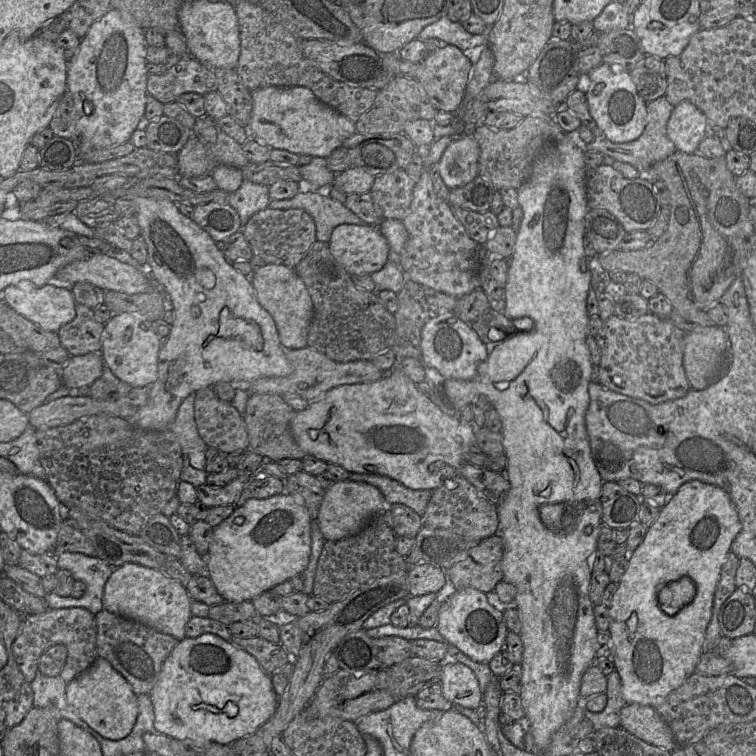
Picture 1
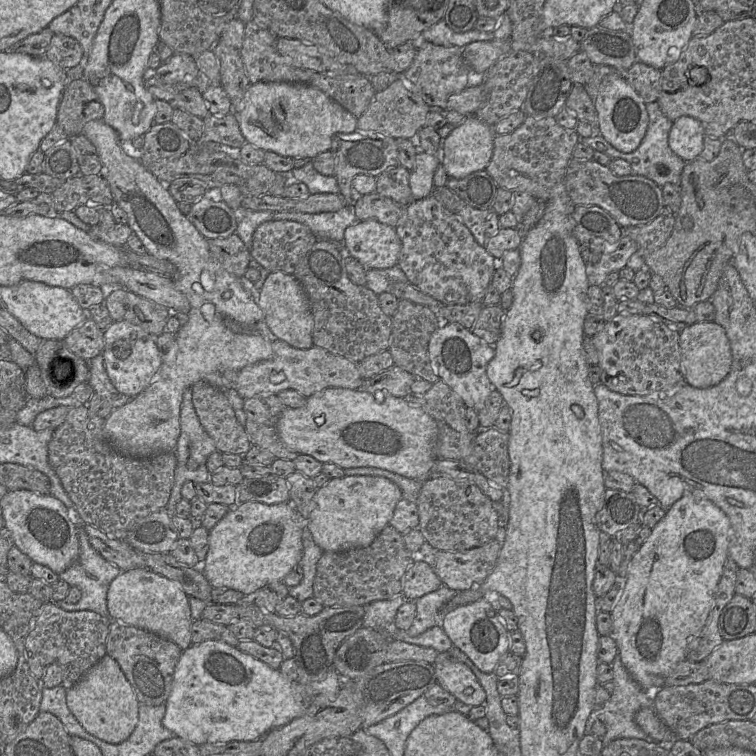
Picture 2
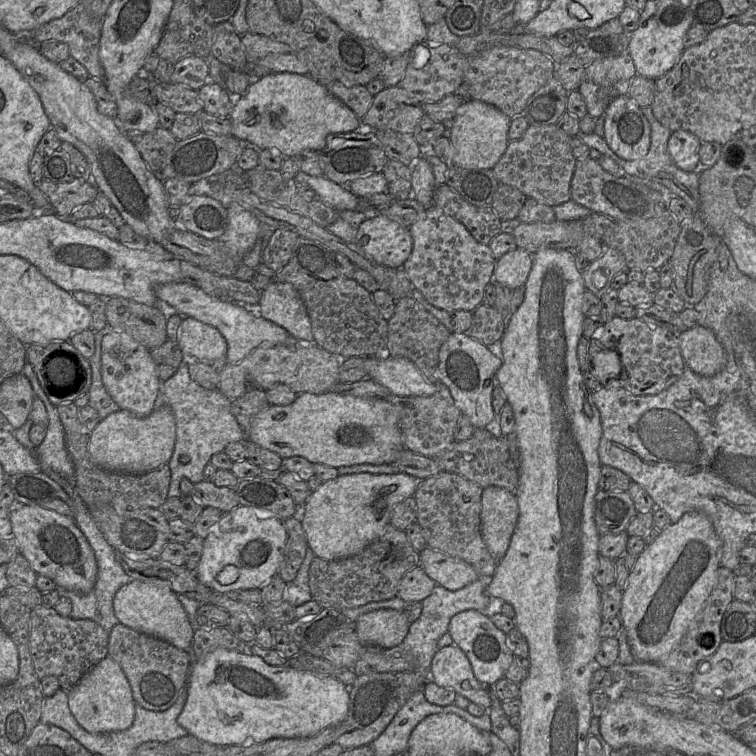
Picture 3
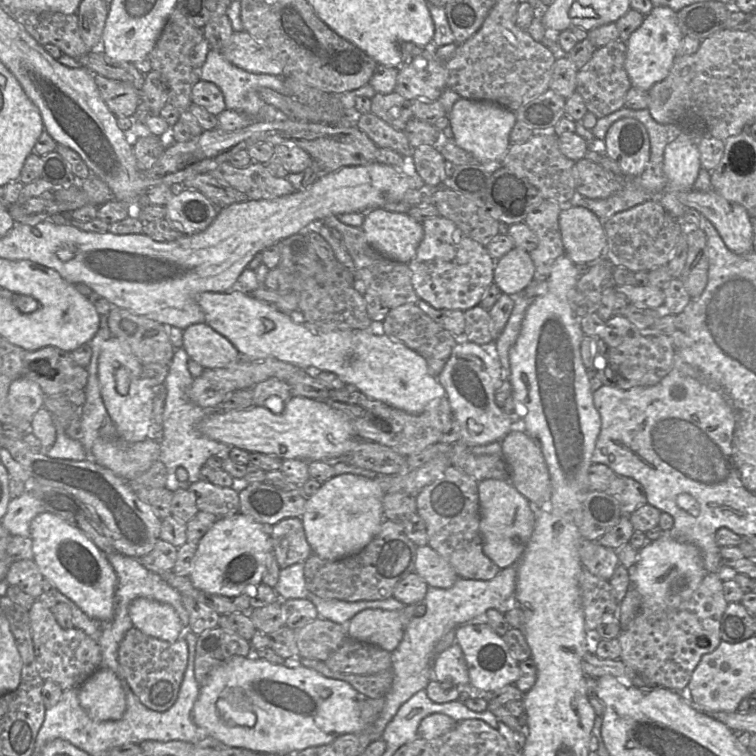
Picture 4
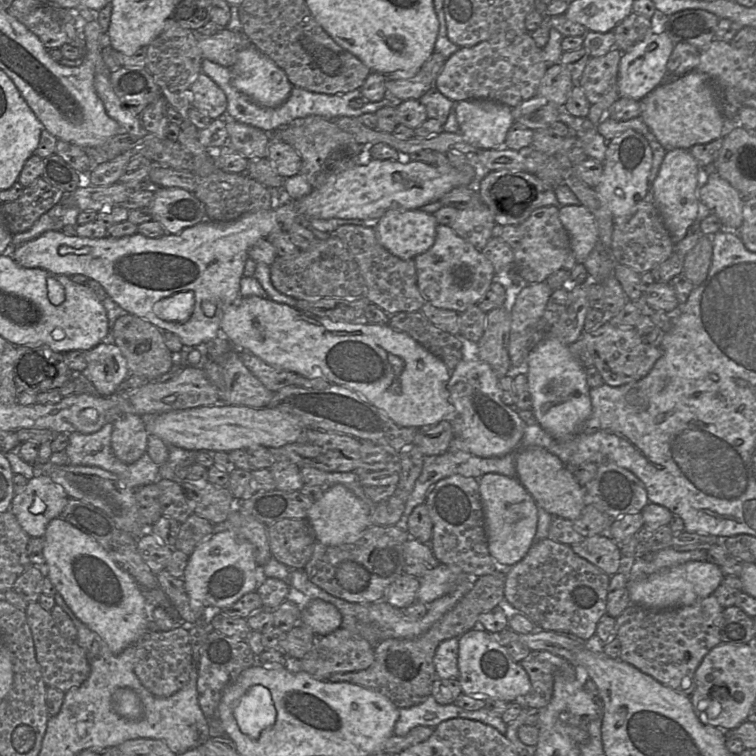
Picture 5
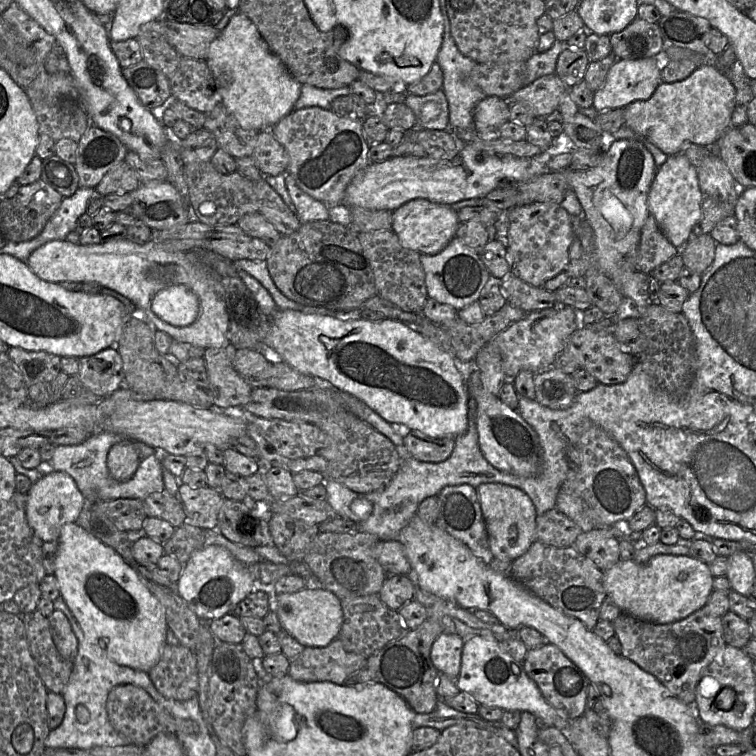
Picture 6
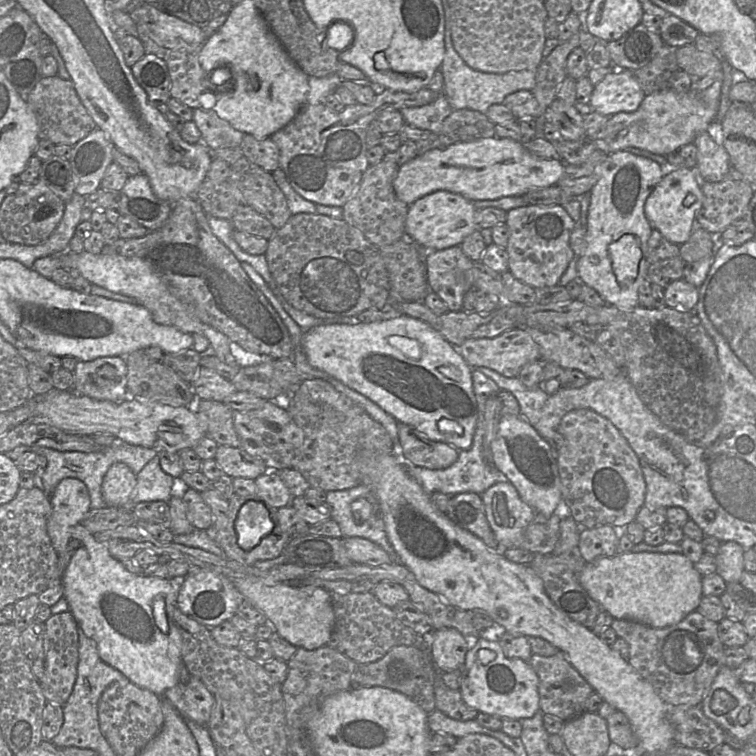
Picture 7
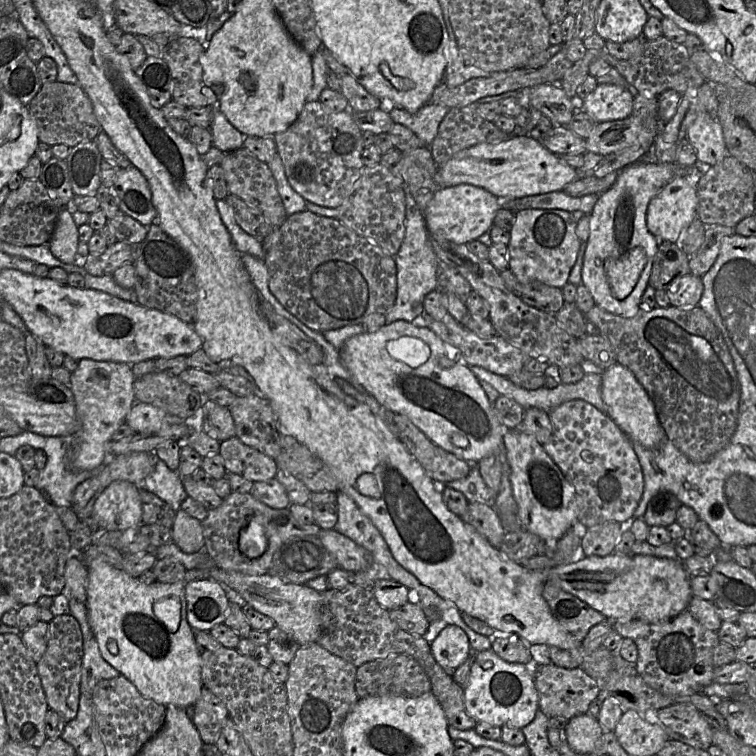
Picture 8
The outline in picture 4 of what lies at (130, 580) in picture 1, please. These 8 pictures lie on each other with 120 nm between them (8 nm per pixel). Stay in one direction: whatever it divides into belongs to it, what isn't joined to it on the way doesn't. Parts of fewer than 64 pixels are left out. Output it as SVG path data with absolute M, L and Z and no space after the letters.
M139 597L131 602L129 616L133 627L148 636L167 642L184 638L181 620L169 604Z

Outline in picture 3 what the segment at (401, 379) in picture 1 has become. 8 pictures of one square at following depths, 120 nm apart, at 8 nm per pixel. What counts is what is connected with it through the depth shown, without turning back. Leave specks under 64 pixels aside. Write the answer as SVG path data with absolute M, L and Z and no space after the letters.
M309 392L298 394L296 399L289 405L269 405L267 408L257 413L251 421L250 429L246 438L256 445L277 453L281 458L301 456L313 464L322 463L327 466L339 468L342 466L352 466L356 464L392 464L397 459L397 454L406 449L400 428L399 408L381 397L359 397L336 392L325 392L323 394L313 394Z

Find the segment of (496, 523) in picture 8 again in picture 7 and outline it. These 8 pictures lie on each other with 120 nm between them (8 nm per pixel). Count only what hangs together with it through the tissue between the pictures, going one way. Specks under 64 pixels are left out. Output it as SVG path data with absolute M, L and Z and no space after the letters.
M468 492L452 496L446 515L457 526L481 539L487 547L503 554L503 549L488 524L484 504L479 494Z

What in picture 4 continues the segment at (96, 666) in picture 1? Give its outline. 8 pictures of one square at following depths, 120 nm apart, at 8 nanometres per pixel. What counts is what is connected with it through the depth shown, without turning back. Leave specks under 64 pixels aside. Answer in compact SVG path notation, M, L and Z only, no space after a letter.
M99 667L79 688L82 709L94 721L119 720L126 710L125 691L120 678Z

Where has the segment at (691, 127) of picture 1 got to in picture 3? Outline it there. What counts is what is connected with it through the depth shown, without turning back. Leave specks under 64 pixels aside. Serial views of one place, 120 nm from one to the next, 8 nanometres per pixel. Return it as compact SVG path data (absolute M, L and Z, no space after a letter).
M676 130L668 140L668 152L674 164L683 171L700 169L699 150L702 141L686 130Z

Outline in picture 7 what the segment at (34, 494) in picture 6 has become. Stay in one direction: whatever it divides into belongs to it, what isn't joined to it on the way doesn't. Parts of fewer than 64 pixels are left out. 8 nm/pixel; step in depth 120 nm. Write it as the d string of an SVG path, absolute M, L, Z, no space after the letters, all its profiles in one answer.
M64 478L51 493L50 502L52 510L47 520L47 533L56 552L66 552L66 546L72 536L72 528L82 523L85 515L91 509L87 486L77 478Z

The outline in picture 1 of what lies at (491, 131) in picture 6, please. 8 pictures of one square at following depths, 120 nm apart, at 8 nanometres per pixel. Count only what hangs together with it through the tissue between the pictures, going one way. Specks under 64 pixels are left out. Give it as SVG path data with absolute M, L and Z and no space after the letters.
M470 134L453 140L445 149L437 172L450 189L461 187L478 176L479 145Z

